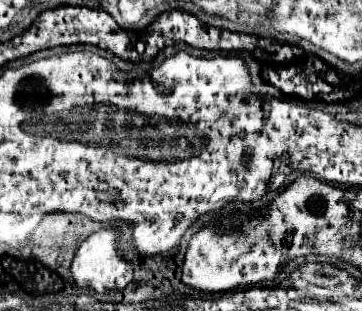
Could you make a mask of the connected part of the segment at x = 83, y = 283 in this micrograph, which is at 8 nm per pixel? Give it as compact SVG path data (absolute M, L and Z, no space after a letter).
M98 231L92 233L76 251L76 257L72 261L72 277L76 281L76 287L80 289L92 289L96 293L108 293L112 289L124 291L128 283L132 283L132 265L124 263L116 251L116 231Z

